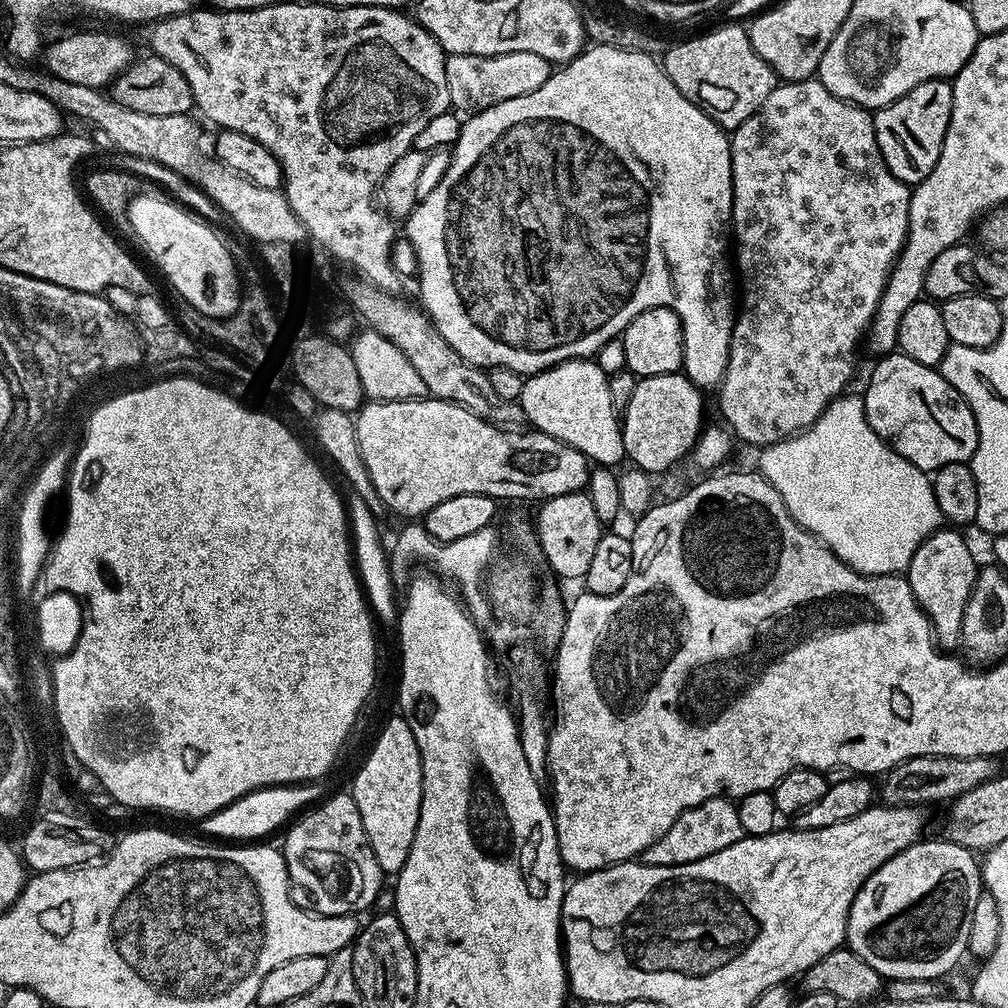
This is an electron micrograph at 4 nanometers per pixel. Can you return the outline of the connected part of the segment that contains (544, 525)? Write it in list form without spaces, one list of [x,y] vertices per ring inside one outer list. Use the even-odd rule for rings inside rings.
[[[587,491],[575,492],[574,494],[558,494],[558,498],[550,498],[539,505],[540,513],[534,520],[534,540],[540,544],[540,552],[544,555],[546,563],[552,567],[556,576],[564,580],[583,581],[586,570],[590,570],[590,562],[594,559],[594,550],[598,546],[602,535],[602,525],[598,514],[594,514],[594,502],[590,502]]]

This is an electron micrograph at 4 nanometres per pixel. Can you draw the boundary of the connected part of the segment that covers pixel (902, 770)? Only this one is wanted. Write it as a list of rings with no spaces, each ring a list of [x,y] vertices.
[[[919,756],[904,760],[898,766],[883,773],[881,784],[878,784],[878,796],[889,808],[909,808],[936,804],[939,800],[951,802],[957,796],[966,794],[966,790],[974,790],[974,786],[982,786],[982,782],[990,782],[998,774],[997,757],[994,756]]]

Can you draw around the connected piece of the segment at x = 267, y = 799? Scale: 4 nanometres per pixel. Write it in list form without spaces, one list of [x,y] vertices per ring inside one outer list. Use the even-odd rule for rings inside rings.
[[[305,782],[281,784],[274,788],[259,788],[256,792],[247,792],[241,800],[235,800],[233,804],[228,804],[222,810],[213,812],[211,816],[203,817],[202,824],[204,824],[205,832],[203,835],[208,838],[233,836],[236,839],[233,841],[236,842],[256,842],[261,838],[268,838],[264,836],[270,835],[275,828],[282,827],[283,829],[297,813],[307,809],[317,799],[315,796],[319,794],[320,786],[316,782]]]

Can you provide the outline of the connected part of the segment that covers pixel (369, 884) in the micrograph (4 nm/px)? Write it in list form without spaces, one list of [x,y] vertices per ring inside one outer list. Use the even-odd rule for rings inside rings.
[[[347,791],[340,792],[337,796],[330,797],[325,804],[319,804],[305,811],[287,829],[288,837],[282,843],[292,900],[299,908],[306,908],[320,916],[360,914],[363,908],[371,909],[375,905],[376,898],[382,891],[380,879],[385,879],[386,873],[378,866],[378,858],[374,858],[374,850],[366,838],[366,830],[362,826],[362,818],[352,795]]]

